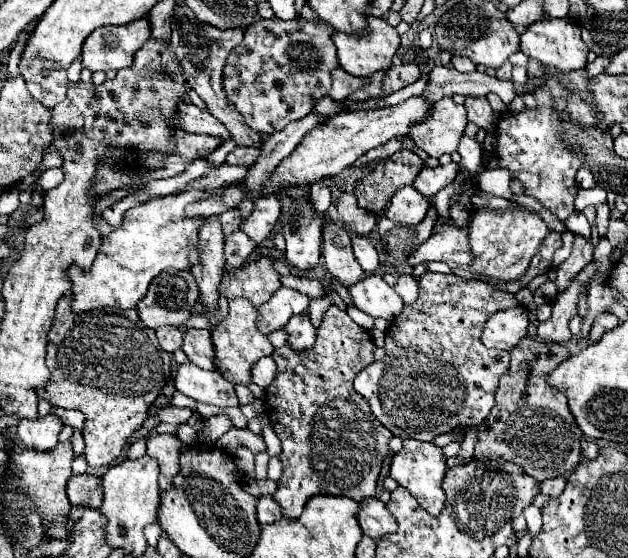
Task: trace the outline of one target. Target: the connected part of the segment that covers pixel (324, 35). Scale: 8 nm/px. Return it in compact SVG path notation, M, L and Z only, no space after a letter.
M301 16L293 20L259 20L251 24L249 30L245 30L243 42L233 48L223 68L223 88L227 98L235 104L235 108L243 114L245 122L253 130L257 130L259 134L273 134L285 128L289 122L313 112L319 98L329 92L331 72L339 68L335 44L331 40L333 32L335 30L331 30L325 20L305 20Z

